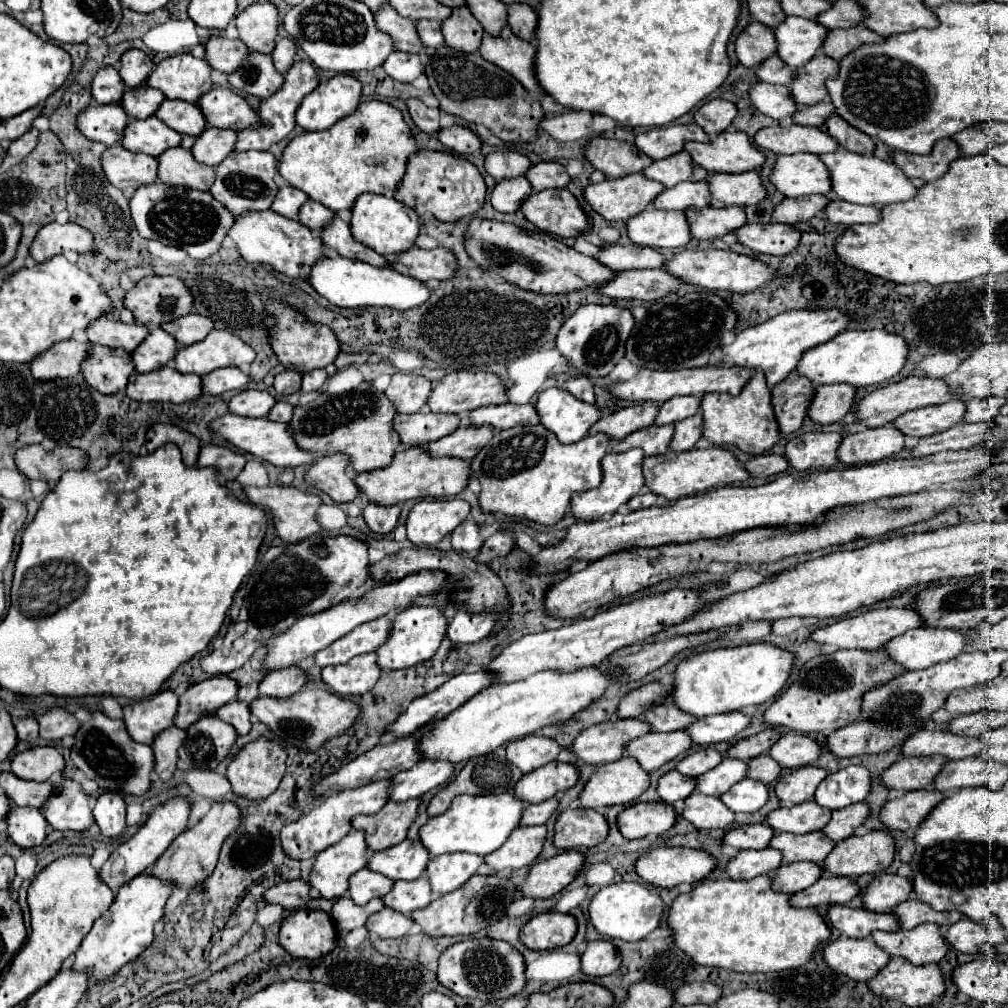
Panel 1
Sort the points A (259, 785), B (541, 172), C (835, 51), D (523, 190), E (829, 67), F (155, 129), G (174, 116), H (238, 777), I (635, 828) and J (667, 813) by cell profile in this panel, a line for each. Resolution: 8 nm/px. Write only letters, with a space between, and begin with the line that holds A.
A H
B
C
D
E
F
G
I J

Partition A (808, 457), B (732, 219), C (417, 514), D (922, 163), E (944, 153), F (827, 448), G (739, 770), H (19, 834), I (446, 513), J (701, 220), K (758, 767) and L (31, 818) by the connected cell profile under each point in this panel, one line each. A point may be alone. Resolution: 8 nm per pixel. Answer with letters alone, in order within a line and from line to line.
A F
B J
C I
D E
G
H L
K

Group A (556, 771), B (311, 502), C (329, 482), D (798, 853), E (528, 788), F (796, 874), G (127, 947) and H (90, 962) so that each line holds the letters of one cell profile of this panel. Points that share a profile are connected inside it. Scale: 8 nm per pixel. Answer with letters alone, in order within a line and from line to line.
A E
B
C
D
F
G H

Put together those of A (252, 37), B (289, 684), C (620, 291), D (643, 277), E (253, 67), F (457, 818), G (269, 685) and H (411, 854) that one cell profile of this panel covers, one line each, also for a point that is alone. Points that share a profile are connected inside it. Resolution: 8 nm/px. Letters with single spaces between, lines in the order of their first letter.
A
B G
C D
E
F
H

